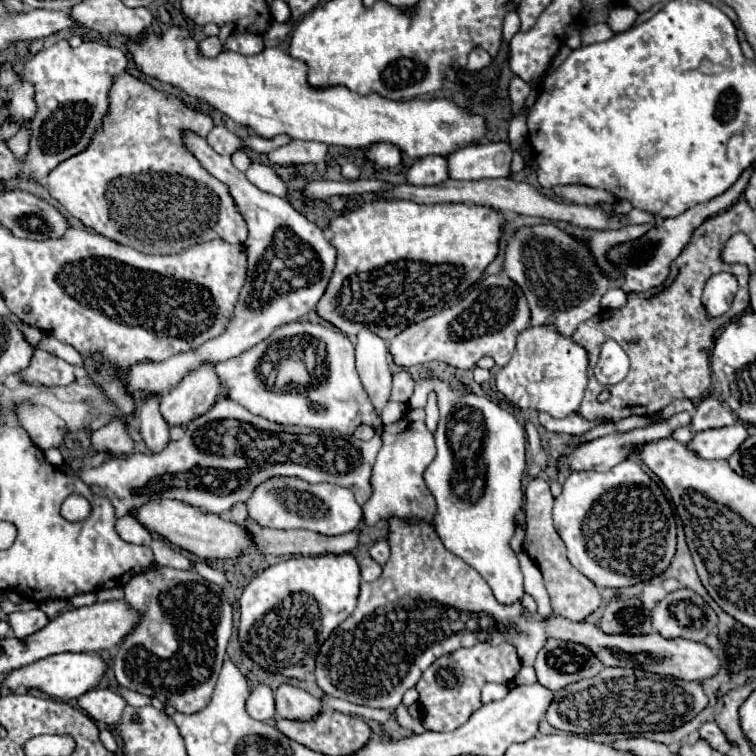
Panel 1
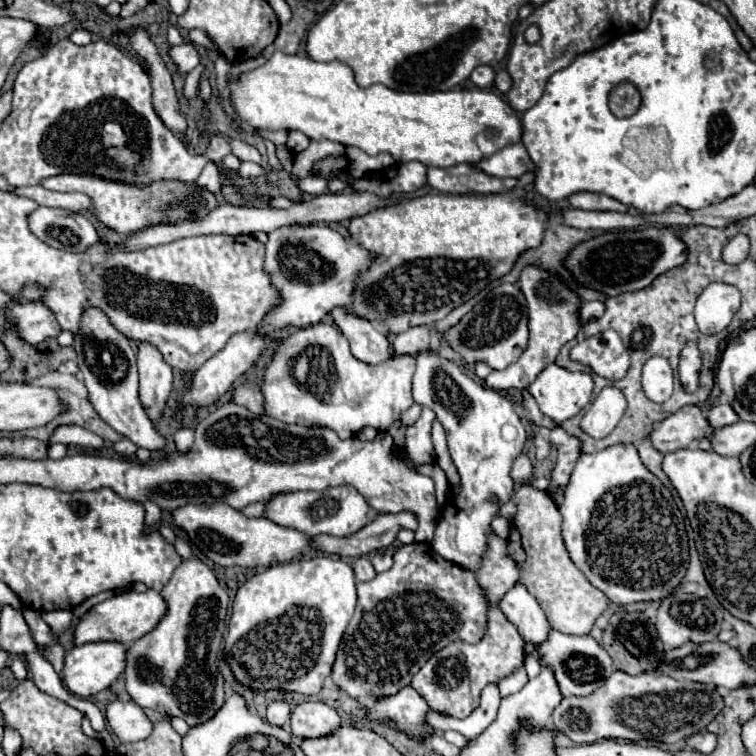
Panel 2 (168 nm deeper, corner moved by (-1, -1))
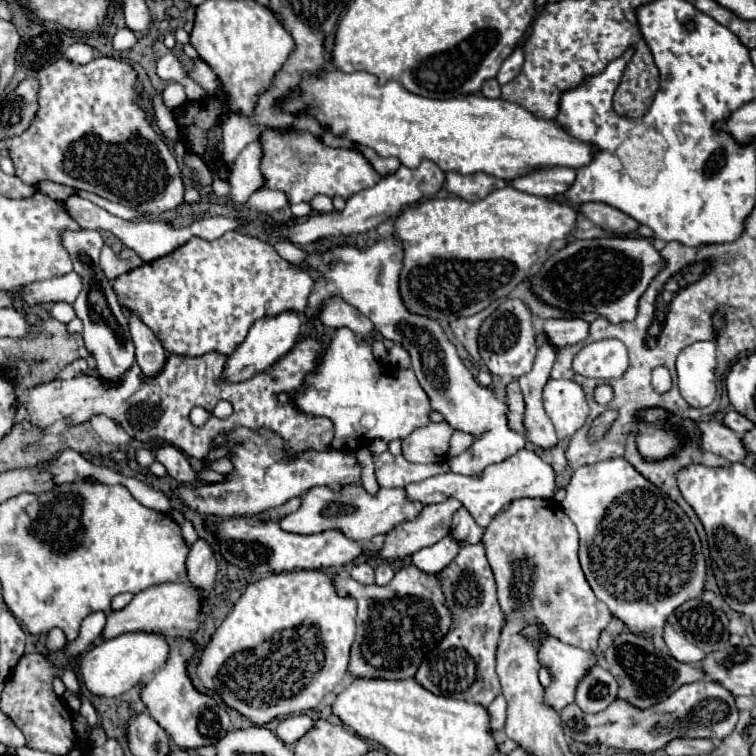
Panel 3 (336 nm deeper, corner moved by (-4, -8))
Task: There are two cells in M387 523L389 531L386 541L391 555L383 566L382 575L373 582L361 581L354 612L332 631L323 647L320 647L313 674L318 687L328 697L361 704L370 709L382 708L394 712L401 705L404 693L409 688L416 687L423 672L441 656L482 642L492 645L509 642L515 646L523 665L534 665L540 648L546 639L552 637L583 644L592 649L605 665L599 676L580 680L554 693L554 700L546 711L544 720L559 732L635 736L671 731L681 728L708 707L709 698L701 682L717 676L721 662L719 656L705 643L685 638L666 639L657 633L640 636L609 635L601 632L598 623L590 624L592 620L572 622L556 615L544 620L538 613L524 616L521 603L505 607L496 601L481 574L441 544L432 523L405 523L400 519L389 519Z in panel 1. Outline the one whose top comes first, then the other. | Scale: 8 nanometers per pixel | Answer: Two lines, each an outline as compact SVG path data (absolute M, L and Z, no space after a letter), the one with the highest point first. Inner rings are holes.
M389 519L387 523L389 531L386 541L391 555L383 566L382 575L373 582L361 581L354 612L332 631L323 647L320 647L313 674L318 687L328 697L361 704L370 709L382 708L394 712L401 705L404 693L409 688L416 687L423 672L441 656L482 642L492 645L509 642L515 646L523 665L534 665L540 648L551 637L583 644L592 649L605 667L639 669L652 675L673 676L694 682L712 679L720 671L719 656L703 642L685 638L666 639L657 633L640 636L609 635L601 632L598 623L590 624L592 620L572 622L556 615L544 620L538 613L524 616L521 603L505 607L496 601L481 574L441 544L432 523L405 523L400 519Z
M604 667L599 676L580 680L554 693L545 719L559 732L576 735L644 735L681 728L708 707L701 682L652 675L639 669Z

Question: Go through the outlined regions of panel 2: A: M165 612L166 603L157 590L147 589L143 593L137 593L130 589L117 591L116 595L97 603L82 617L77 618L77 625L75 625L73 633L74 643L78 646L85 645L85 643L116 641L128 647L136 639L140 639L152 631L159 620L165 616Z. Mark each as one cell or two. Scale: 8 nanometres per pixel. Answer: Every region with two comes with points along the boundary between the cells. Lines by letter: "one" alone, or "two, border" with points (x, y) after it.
A: one

